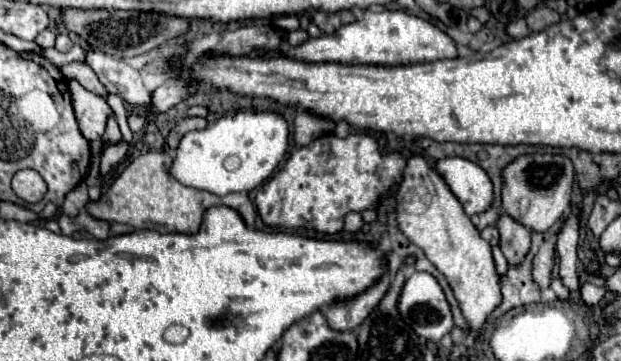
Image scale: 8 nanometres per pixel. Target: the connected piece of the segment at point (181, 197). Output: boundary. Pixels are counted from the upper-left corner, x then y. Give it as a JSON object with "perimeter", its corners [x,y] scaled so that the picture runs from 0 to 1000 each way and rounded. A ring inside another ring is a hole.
{"perimeter":[[[261,418],[229,424],[190,485],[190,496],[174,518],[174,529],[164,540],[161,557],[155,557],[155,562],[145,557],[138,568],[138,584],[148,590],[155,607],[206,618],[216,634],[309,651],[309,645],[319,645],[332,579],[348,573],[348,568],[361,568],[361,573],[383,584],[403,634],[409,629],[412,579],[403,562],[396,535],[367,535],[361,546],[351,546],[351,540],[341,540],[332,529],[300,518],[274,485],[277,446],[280,446],[280,435],[271,424],[261,424]]]}

